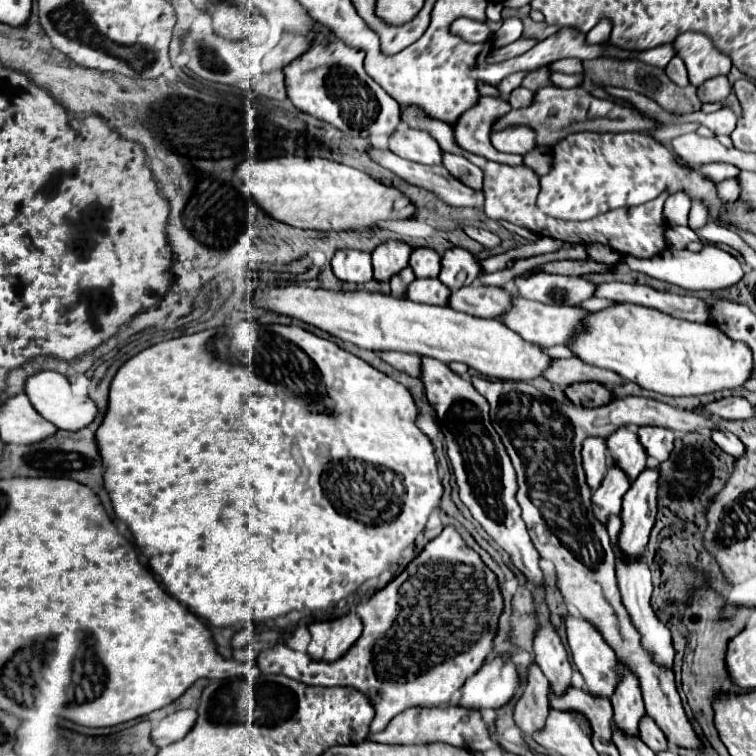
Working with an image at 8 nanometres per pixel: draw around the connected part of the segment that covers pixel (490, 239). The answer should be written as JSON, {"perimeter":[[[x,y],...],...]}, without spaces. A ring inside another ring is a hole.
{"perimeter":[[[465,226],[463,230],[465,230],[467,236],[477,240],[487,250],[493,250],[493,248],[497,248],[501,244],[501,238],[497,234],[493,234],[493,232],[489,232],[489,230],[481,230],[481,228],[475,228],[475,226]]]}

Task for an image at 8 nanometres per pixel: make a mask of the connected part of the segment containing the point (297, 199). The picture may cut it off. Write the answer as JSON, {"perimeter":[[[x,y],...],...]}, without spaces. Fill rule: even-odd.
{"perimeter":[[[249,156],[243,164],[235,168],[237,178],[241,180],[238,190],[245,199],[251,199],[259,204],[271,218],[285,222],[295,228],[309,228],[309,230],[351,230],[355,226],[369,228],[377,220],[403,220],[411,218],[415,212],[413,202],[401,194],[393,186],[385,186],[371,178],[369,174],[345,166],[335,160],[319,158],[319,156],[275,156],[275,158],[255,158]]]}

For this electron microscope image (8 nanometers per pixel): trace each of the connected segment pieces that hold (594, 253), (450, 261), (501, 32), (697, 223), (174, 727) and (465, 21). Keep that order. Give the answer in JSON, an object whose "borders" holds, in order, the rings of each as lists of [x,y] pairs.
{"borders":[[[[587,244],[585,246],[585,252],[591,260],[597,260],[597,262],[607,262],[607,264],[615,264],[619,262],[621,254],[615,252],[613,248],[607,248],[603,244]]],[[[455,246],[443,254],[439,280],[451,290],[471,284],[479,274],[481,274],[481,264],[469,250]]],[[[505,18],[503,26],[493,36],[493,46],[501,48],[501,46],[507,46],[519,38],[521,38],[521,20],[519,18]]],[[[693,202],[691,206],[691,212],[689,212],[688,226],[696,231],[707,224],[708,210],[706,206],[701,202]]],[[[185,708],[185,710],[169,714],[167,718],[163,718],[157,724],[157,728],[153,728],[153,732],[151,732],[153,744],[163,748],[171,742],[181,740],[195,726],[195,720],[197,720],[197,710],[195,708]]],[[[457,18],[451,24],[451,32],[467,42],[487,42],[493,36],[493,32],[485,22],[477,22],[471,18]]]]}

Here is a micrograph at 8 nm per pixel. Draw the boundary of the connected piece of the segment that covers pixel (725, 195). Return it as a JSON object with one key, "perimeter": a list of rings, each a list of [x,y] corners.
{"perimeter":[[[733,178],[733,180],[725,180],[725,182],[719,182],[717,184],[717,192],[719,192],[719,198],[723,202],[735,202],[739,198],[739,180]]]}

